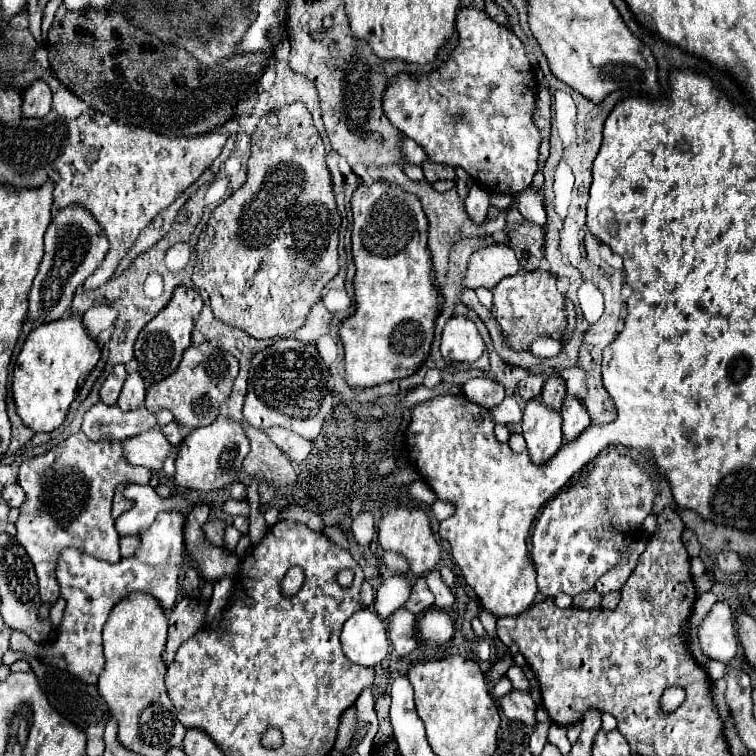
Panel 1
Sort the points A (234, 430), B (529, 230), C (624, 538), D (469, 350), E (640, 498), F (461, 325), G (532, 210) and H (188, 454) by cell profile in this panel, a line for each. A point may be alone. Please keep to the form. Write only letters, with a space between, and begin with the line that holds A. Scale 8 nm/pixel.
A H
B
C E
D F
G

